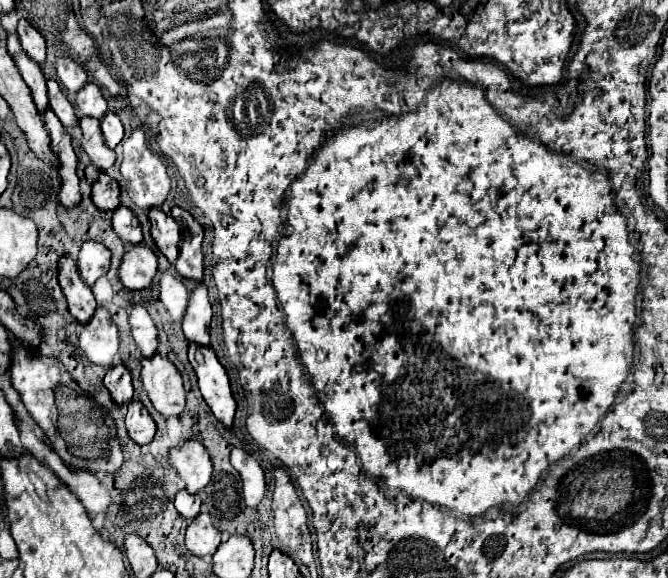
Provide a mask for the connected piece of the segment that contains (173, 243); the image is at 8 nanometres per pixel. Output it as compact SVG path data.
M149 209L149 223L155 245L169 259L169 263L175 263L181 243L181 229L177 221L171 215L163 213L161 209Z

